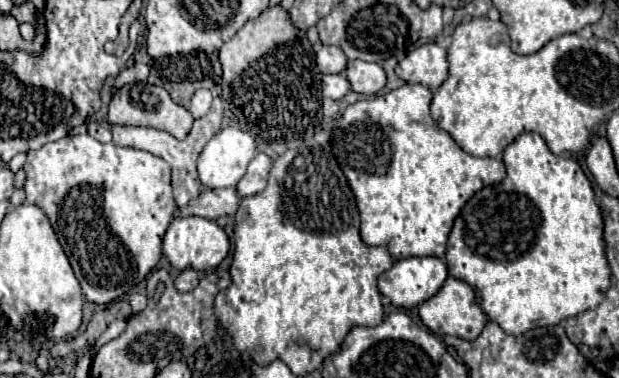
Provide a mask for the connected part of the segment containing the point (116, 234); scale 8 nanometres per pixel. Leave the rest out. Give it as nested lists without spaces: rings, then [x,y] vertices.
[[[67,134],[39,150],[29,150],[23,168],[27,172],[23,186],[27,202],[41,206],[47,214],[89,302],[109,304],[117,296],[133,290],[157,266],[163,234],[177,208],[171,186],[171,168],[165,160],[151,152],[117,146],[113,142],[101,144],[89,134]]]

